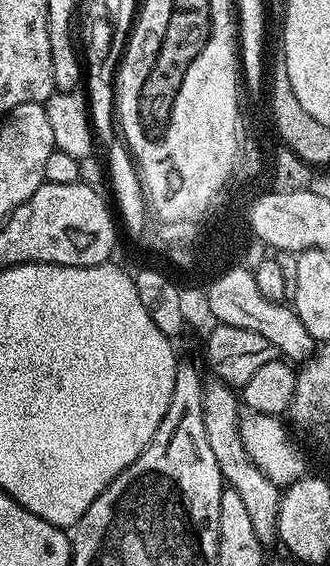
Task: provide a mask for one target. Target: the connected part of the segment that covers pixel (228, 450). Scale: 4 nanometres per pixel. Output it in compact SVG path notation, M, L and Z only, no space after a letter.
M213 375L207 376L203 380L202 390L204 391L204 431L208 431L208 443L212 446L212 452L216 454L216 463L220 463L222 480L232 491L236 491L236 495L240 495L240 499L244 499L252 527L256 531L260 543L263 547L270 547L270 544L273 542L275 544L279 540L278 516L280 515L280 499L283 490L280 488L279 482L273 481L270 474L265 473L262 466L254 462L254 458L250 457L249 451L246 449L244 429L240 424L240 417L238 421L239 394L231 386L226 385L220 378Z

